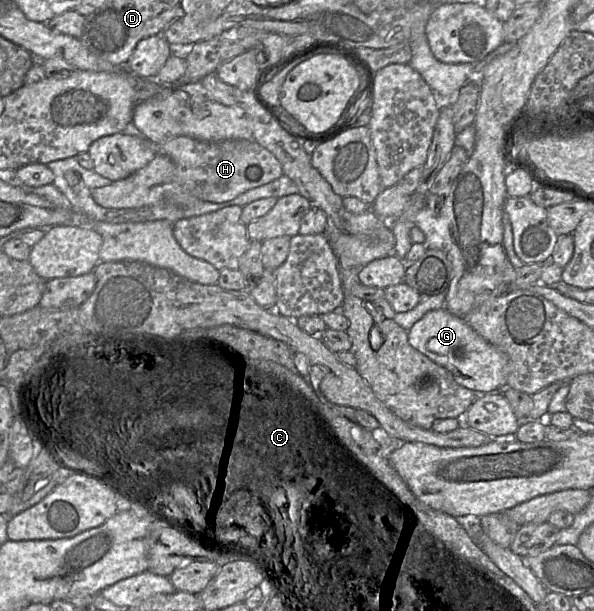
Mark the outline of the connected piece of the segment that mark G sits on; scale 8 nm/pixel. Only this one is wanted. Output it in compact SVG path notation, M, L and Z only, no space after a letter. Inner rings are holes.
M446 308L424 314L408 331L408 341L416 350L446 368L458 384L478 395L507 387L507 356L481 337L464 318L451 314Z

